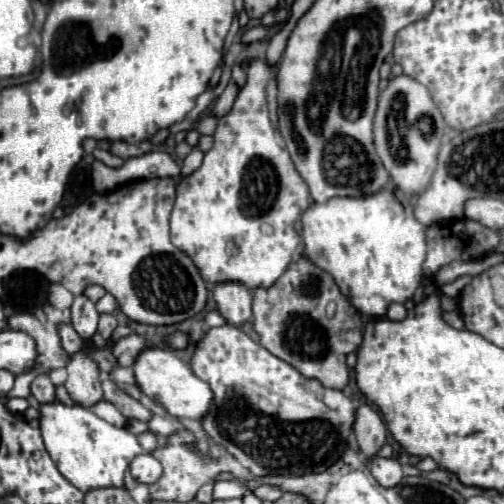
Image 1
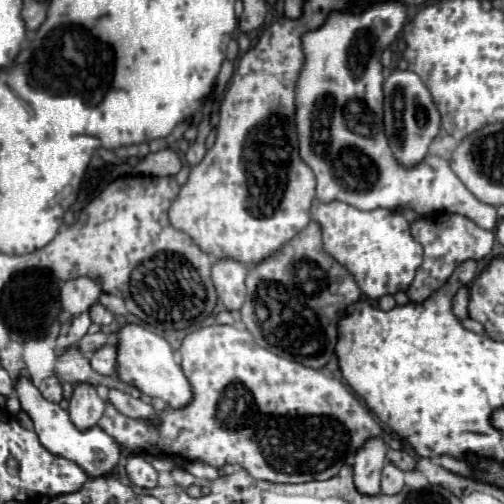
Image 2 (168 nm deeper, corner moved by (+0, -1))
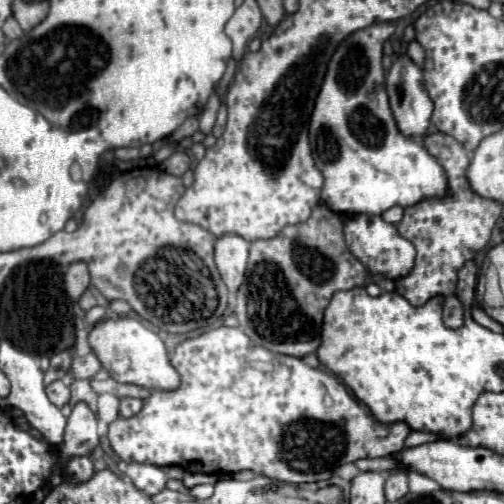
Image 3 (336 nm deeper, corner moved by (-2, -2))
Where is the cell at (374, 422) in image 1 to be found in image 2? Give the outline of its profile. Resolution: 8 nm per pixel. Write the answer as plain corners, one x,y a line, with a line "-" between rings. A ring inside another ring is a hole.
380,437
370,439
356,451
354,461
354,485
360,495
380,495
380,475
386,463
386,445

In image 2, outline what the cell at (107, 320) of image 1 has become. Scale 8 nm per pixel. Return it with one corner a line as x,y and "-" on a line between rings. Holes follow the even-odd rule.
94,303
94,305
90,305
88,313
90,313
90,319
92,319
94,323
98,323
98,325
110,325
112,319
114,319
114,315
112,315
102,303

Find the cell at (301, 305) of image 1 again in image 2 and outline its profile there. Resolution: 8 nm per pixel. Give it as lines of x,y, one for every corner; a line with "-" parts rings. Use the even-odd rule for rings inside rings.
310,221
308,227
302,229
296,237
292,237
280,251
248,269
246,297
240,309
240,319
260,347
290,361
302,363
306,367
322,369
328,363
328,359
334,357
338,337
336,323
342,315
342,309
346,309
350,303
356,303
360,297
362,291
354,281
352,273
324,251
320,225
316,221

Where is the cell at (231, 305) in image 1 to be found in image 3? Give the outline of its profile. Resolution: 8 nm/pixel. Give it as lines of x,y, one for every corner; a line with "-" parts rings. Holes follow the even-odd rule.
226,234
216,240
216,268
232,294
238,292
238,286
246,274
248,248
250,242
234,234

